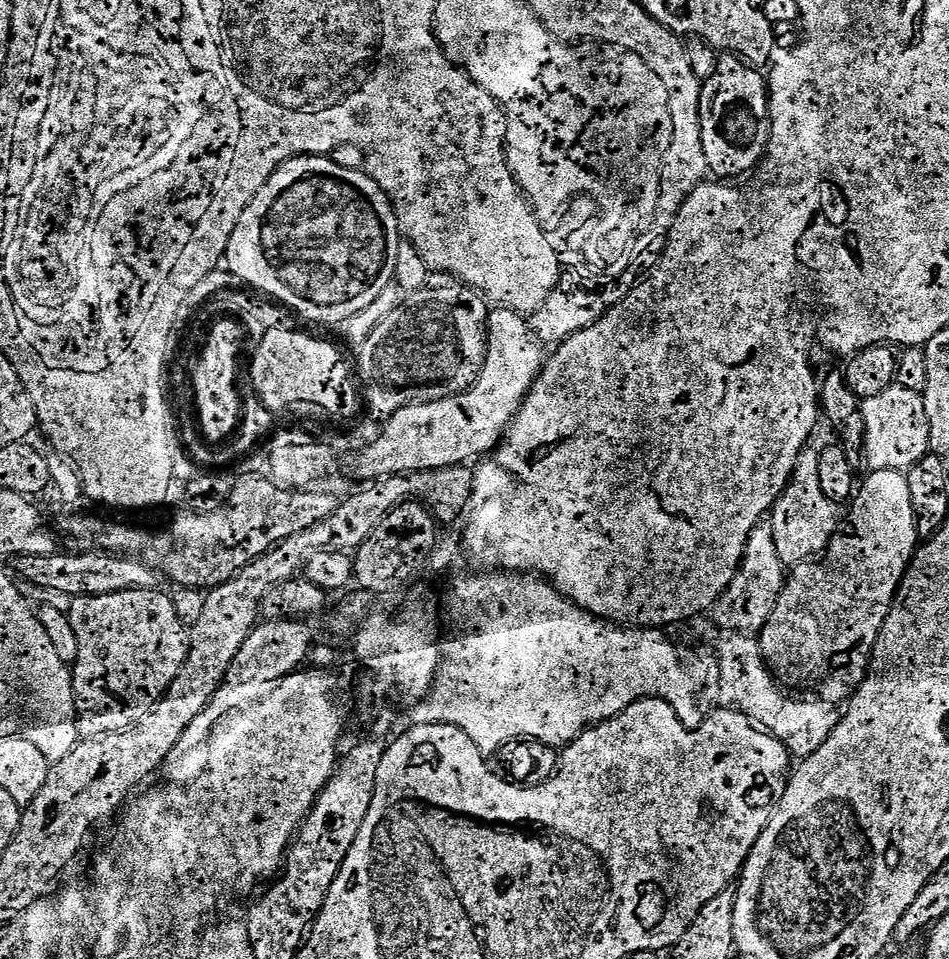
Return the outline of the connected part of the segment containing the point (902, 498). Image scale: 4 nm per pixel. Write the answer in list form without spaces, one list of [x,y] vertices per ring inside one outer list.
[[[894,470],[869,471],[867,475],[865,480],[863,477],[859,481],[850,501],[848,525],[845,528],[843,525],[841,531],[836,531],[833,536],[828,550],[830,562],[822,567],[812,562],[808,568],[802,565],[791,567],[770,618],[758,632],[764,660],[777,677],[800,676],[801,689],[818,685],[817,697],[833,702],[847,701],[850,696],[849,689],[846,690],[840,681],[832,677],[834,662],[848,652],[855,652],[862,659],[871,657],[878,634],[885,625],[890,607],[904,580],[905,570],[912,564],[918,547],[916,515],[907,475]]]

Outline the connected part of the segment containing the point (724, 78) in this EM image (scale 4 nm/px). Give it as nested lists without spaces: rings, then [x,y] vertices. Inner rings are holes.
[[[737,54],[721,55],[716,69],[703,81],[701,90],[702,151],[706,154],[706,166],[716,178],[744,178],[747,172],[755,173],[768,148],[770,121],[768,118],[768,82],[765,73],[753,66],[745,57]]]

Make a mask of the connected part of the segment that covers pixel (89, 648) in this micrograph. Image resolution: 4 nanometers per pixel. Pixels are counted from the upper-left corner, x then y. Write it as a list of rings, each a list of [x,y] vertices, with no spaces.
[[[159,587],[154,588],[127,588],[121,592],[111,592],[110,594],[98,594],[97,596],[77,596],[69,603],[66,609],[68,615],[68,624],[72,627],[72,636],[76,639],[76,664],[71,665],[72,685],[76,695],[77,705],[82,709],[83,727],[89,728],[92,734],[107,734],[110,732],[119,732],[125,728],[131,728],[133,724],[139,724],[141,718],[156,705],[163,696],[164,691],[174,682],[178,670],[182,670],[184,660],[188,657],[188,641],[190,639],[189,629],[184,628],[180,621],[180,612],[176,609],[176,604],[167,596],[166,593],[160,592]]]

